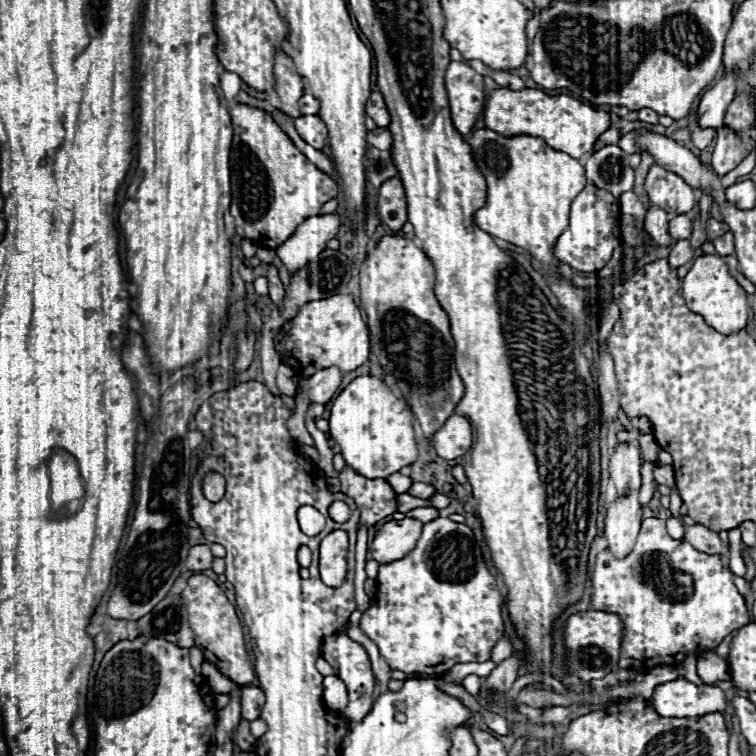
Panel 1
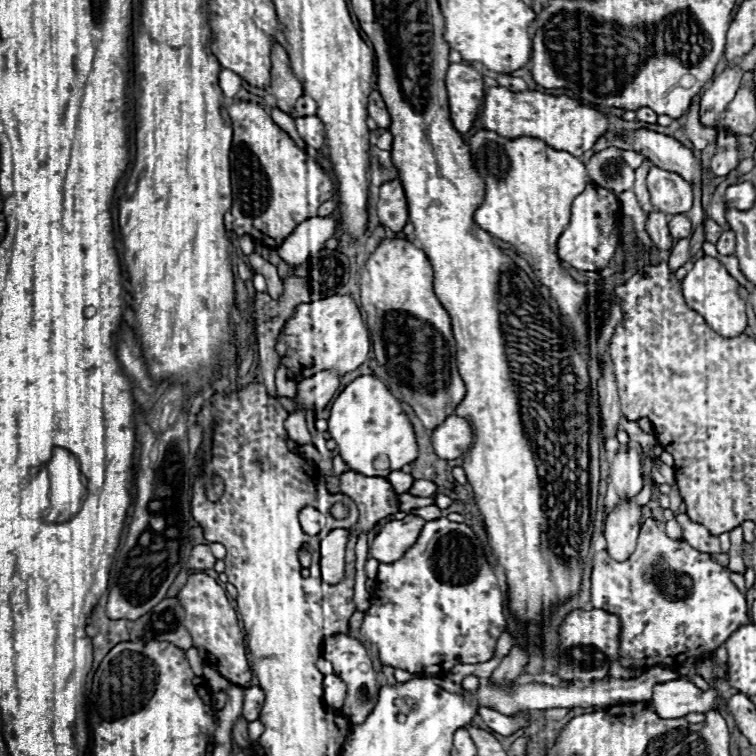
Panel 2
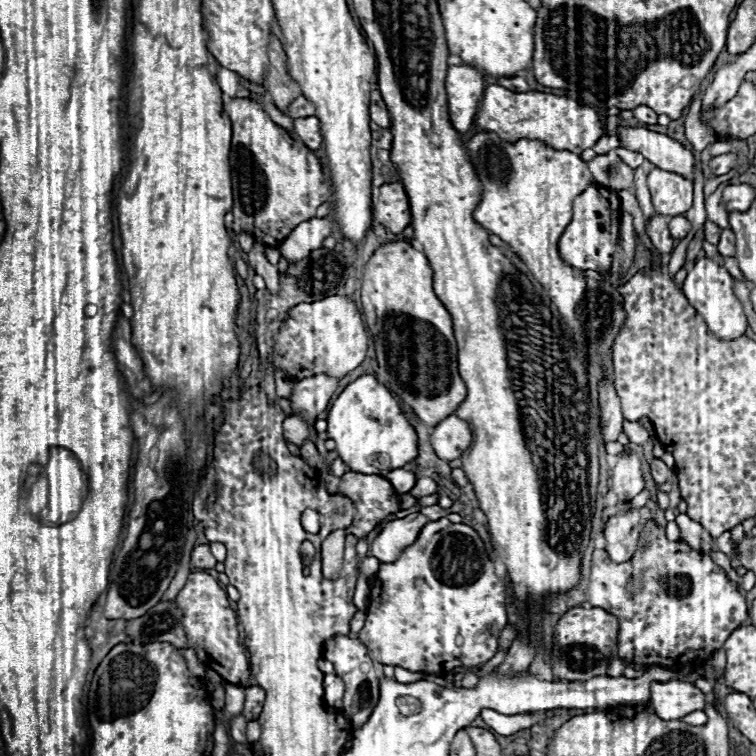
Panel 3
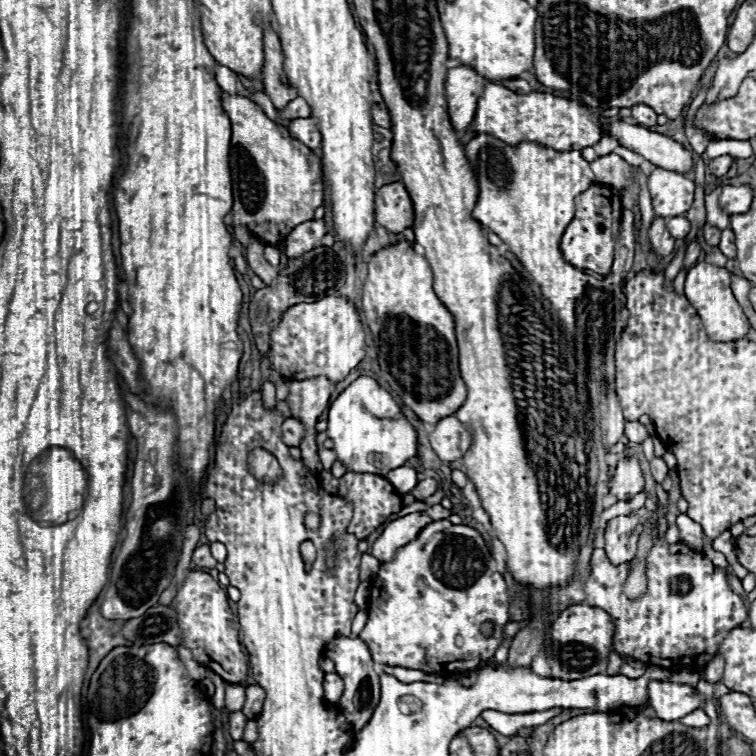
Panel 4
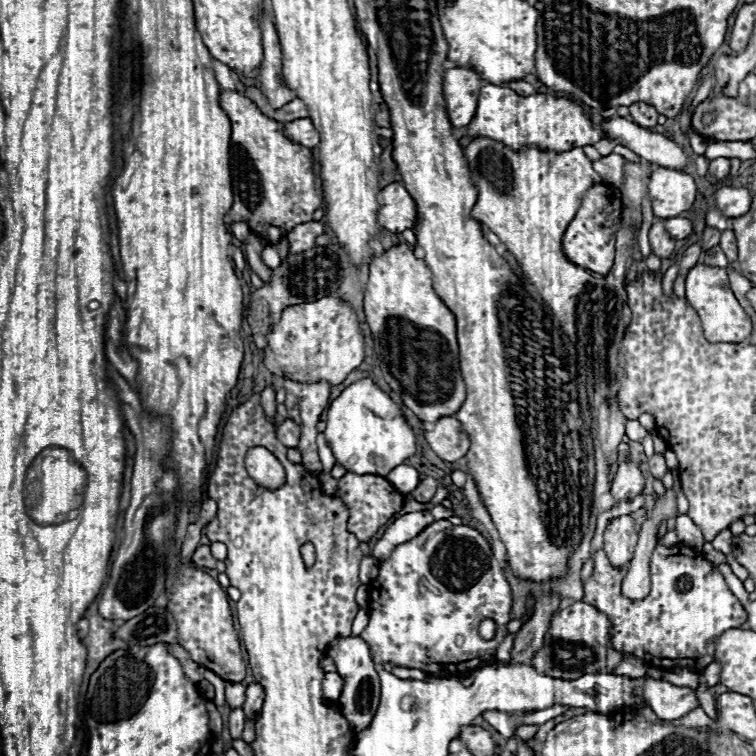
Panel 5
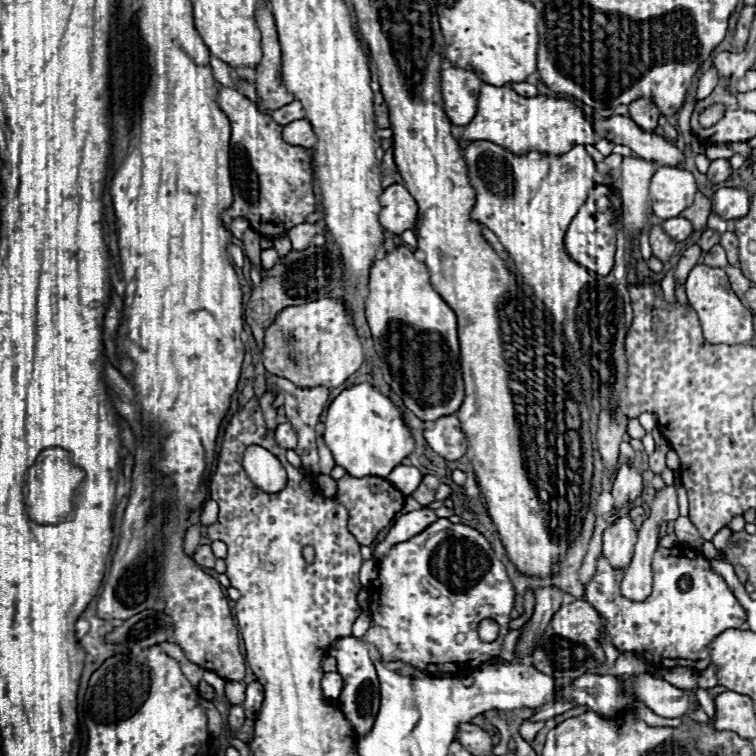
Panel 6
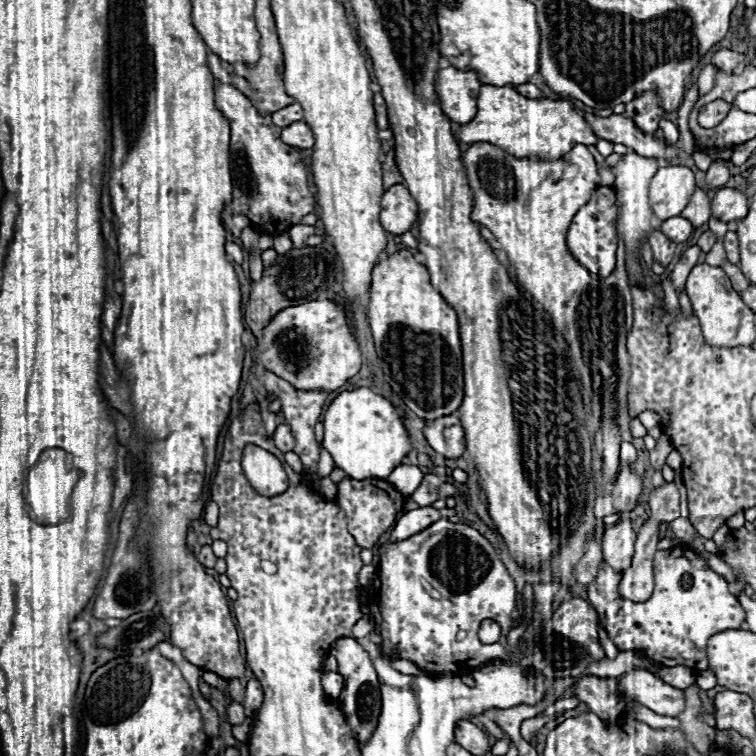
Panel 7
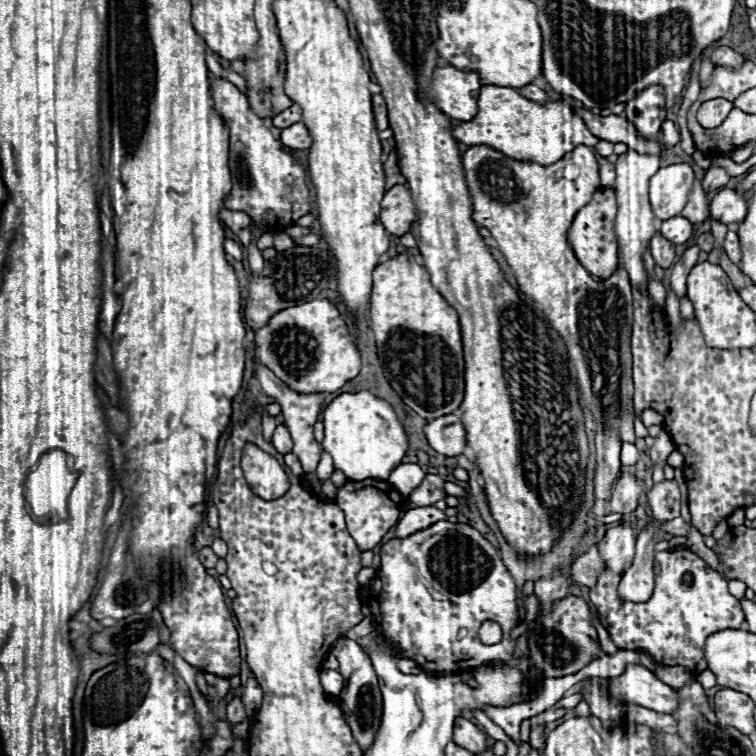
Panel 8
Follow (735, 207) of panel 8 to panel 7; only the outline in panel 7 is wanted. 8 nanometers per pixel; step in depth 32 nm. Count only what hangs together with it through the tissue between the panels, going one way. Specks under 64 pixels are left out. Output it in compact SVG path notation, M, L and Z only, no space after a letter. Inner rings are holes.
M722 188L712 198L712 216L722 222L738 222L748 214L748 200L742 190Z

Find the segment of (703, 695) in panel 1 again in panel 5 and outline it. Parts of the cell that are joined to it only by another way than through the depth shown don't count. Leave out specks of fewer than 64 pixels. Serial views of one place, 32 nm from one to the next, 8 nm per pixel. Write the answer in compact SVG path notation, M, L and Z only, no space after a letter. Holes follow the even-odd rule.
M648 676L642 682L642 700L662 720L682 718L700 706L692 688L680 688L666 680L654 680Z

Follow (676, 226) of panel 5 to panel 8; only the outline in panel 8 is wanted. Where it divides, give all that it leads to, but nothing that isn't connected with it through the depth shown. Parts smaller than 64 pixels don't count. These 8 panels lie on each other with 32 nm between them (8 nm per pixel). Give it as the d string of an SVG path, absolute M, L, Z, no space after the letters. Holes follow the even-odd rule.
M676 216L676 218L670 218L670 220L664 220L660 224L660 230L658 230L666 240L674 242L674 244L684 244L690 240L692 232L694 232L694 226L690 220L682 218L682 216Z

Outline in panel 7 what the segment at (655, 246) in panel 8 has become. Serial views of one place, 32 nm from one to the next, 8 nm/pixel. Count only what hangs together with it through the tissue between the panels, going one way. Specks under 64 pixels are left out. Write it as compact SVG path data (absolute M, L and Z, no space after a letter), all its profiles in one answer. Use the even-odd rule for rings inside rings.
M654 230L654 232L652 232L652 238L648 238L648 244L652 246L654 260L656 260L658 264L668 266L668 264L672 262L676 244L674 244L674 242L668 242L668 238L664 238L664 234L660 234L660 230Z

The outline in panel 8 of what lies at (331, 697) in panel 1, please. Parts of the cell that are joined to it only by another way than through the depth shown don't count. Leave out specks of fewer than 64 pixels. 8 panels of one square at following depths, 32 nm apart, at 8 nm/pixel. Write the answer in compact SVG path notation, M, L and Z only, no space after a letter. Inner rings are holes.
M322 668L322 674L320 674L320 682L324 686L324 692L330 694L330 696L338 696L344 688L344 678L340 676L338 670L328 670L328 668Z

